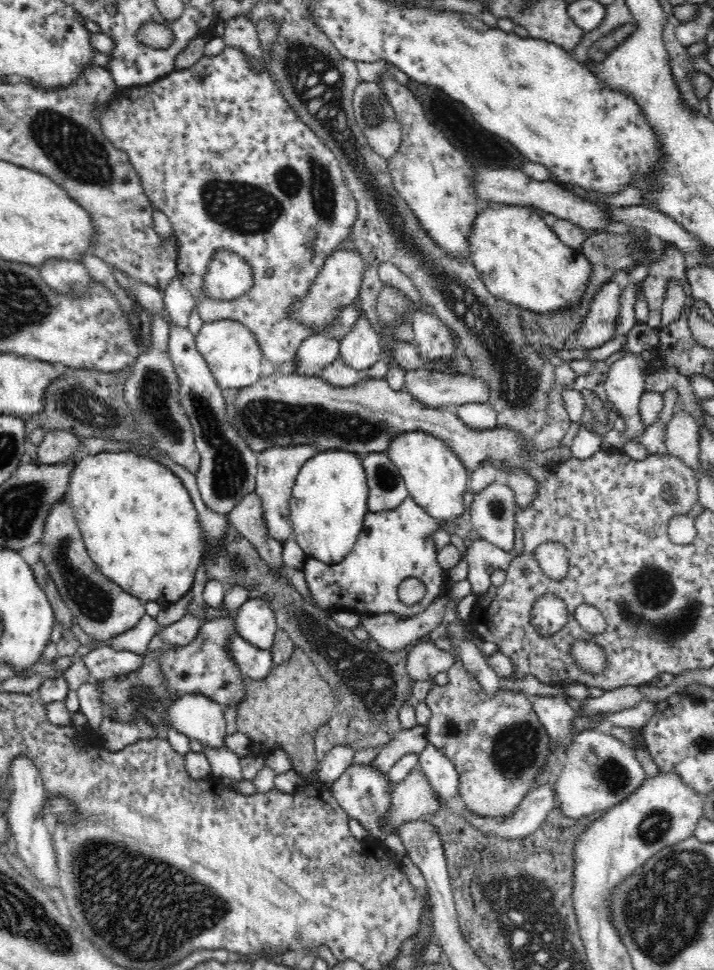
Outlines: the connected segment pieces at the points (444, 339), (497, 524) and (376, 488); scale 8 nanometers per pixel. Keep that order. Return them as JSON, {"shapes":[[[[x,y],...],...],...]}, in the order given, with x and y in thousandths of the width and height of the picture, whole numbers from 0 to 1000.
{"shapes":[[[[595,319],[577,322],[577,338],[585,363],[594,371],[627,369],[643,364],[630,352],[625,334]]],[[[696,494],[655,521],[665,547],[675,556],[717,570],[723,545],[723,514],[711,499]]],[[[541,466],[510,468],[506,478],[517,499],[517,510],[513,513],[515,528],[534,529],[555,525],[573,512],[566,493]]]]}

